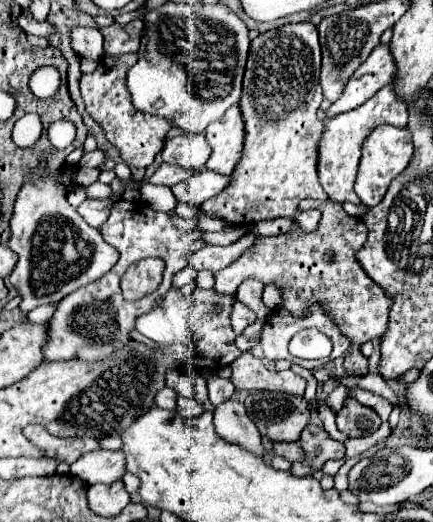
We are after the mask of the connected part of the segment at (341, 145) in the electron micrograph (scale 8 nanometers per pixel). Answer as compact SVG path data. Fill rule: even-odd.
M394 83L382 87L374 97L370 97L360 107L356 107L348 113L340 113L338 117L332 117L326 123L326 133L320 141L320 165L318 165L320 183L322 183L324 191L328 193L328 197L338 203L352 201L358 205L360 199L354 193L354 181L356 181L356 173L358 173L358 165L360 165L360 157L362 157L364 139L380 125L406 127L406 123L408 123L408 105L404 103L404 99L396 97Z

